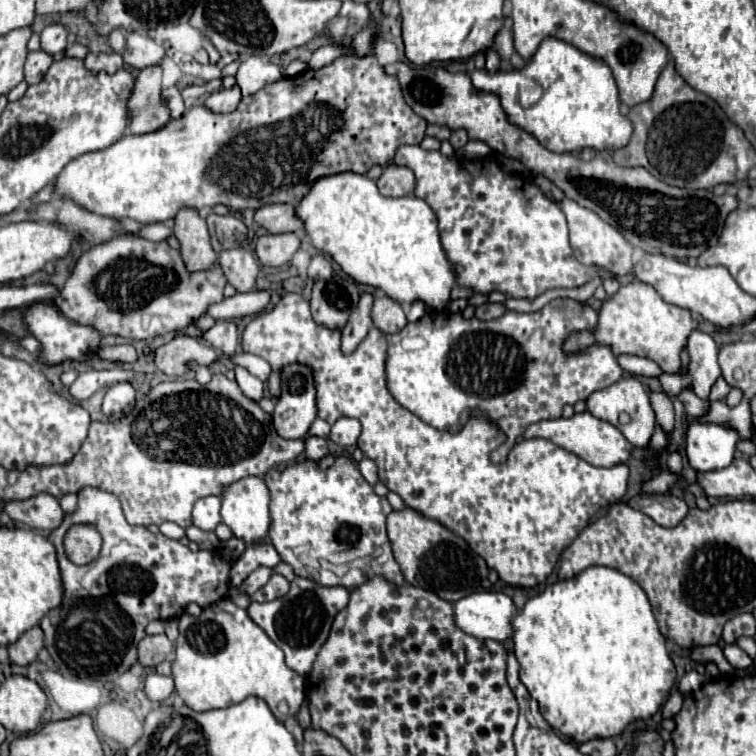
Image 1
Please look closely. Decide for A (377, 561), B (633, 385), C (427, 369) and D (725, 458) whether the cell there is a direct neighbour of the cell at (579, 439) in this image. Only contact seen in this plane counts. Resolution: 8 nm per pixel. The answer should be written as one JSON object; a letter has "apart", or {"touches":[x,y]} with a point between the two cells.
{"A":"apart","B":{"touches":[611,424]},"C":{"touches":[539,421]},"D":"apart"}

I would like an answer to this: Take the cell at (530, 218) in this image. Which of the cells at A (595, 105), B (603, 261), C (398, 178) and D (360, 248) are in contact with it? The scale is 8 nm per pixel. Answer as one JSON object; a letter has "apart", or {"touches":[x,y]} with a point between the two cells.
{"A":"apart","B":{"touches":[569,241]},"C":{"touches":[411,170]},"D":{"touches":[439,234]}}

